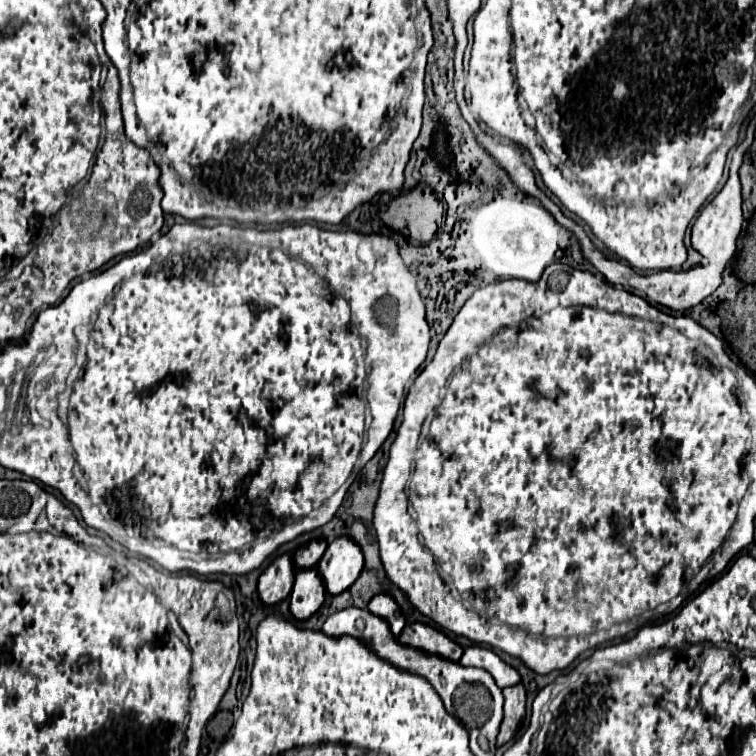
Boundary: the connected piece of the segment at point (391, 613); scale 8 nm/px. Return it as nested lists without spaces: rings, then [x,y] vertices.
[[[377,594],[377,596],[369,602],[367,610],[369,610],[371,614],[377,614],[379,618],[385,618],[385,620],[389,622],[389,628],[393,630],[393,636],[399,636],[399,634],[401,634],[401,630],[403,630],[403,626],[405,626],[405,618],[403,618],[399,606],[395,604],[395,600],[393,600],[389,594]]]

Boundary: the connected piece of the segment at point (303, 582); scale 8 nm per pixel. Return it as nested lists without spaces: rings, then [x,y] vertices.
[[[299,570],[289,598],[289,610],[295,620],[303,622],[311,618],[325,602],[325,586],[317,570]]]

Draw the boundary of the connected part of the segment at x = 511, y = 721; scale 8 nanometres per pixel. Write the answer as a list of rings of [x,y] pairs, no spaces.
[[[521,684],[505,688],[503,698],[505,698],[503,722],[501,722],[501,730],[497,734],[497,746],[503,746],[505,742],[509,742],[525,718],[525,688]]]

